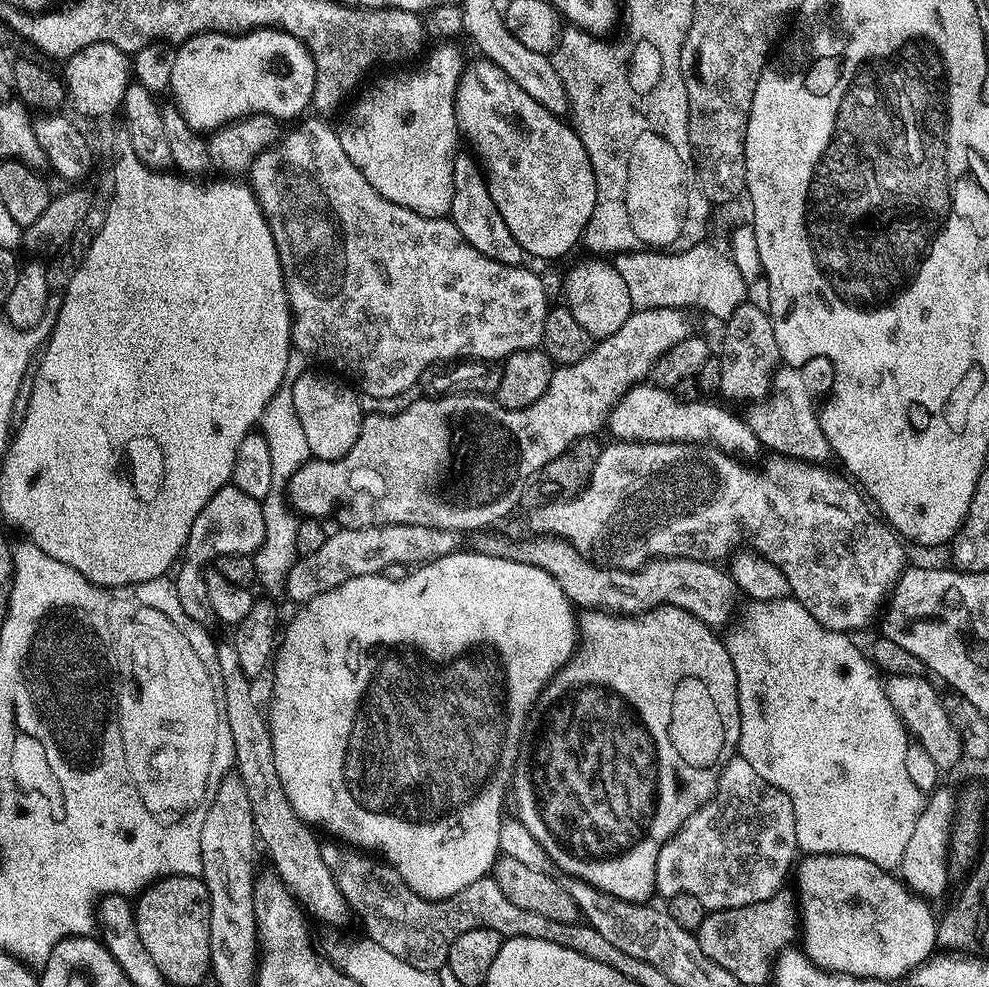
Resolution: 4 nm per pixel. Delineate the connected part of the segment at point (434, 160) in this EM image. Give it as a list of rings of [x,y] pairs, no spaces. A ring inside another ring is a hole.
[[[456,48],[430,52],[428,61],[417,72],[410,73],[408,80],[388,76],[373,88],[365,87],[355,97],[356,105],[338,128],[338,135],[346,158],[358,166],[366,182],[382,198],[426,218],[444,218],[454,202],[456,143],[462,140],[456,122],[456,88],[462,63]]]

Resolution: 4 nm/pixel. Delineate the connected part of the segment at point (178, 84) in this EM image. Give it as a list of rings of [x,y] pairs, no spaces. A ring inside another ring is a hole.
[[[257,28],[243,34],[203,32],[176,48],[170,96],[195,132],[211,134],[248,116],[295,121],[299,112],[309,111],[315,81],[314,58],[306,45],[288,32],[278,28]]]

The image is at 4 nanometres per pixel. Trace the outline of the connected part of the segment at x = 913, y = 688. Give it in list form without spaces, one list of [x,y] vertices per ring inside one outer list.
[[[888,676],[886,687],[888,697],[896,713],[903,720],[904,727],[915,737],[917,743],[923,745],[941,770],[948,770],[959,760],[965,759],[964,737],[961,729],[947,713],[942,692],[939,692],[931,682],[933,683],[931,679],[924,676]]]

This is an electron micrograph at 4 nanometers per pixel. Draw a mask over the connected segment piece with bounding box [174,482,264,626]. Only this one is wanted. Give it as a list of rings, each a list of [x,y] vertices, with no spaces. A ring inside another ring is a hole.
[[[230,482],[217,490],[214,498],[210,498],[210,502],[202,506],[202,510],[198,510],[198,518],[194,518],[194,526],[190,526],[190,534],[184,544],[182,559],[174,572],[178,602],[182,602],[182,610],[186,610],[186,615],[194,618],[194,622],[205,626],[217,623],[214,606],[210,606],[210,597],[206,595],[206,582],[202,567],[200,568],[200,560],[211,561],[217,555],[216,540],[232,540],[236,536],[236,528],[248,528],[252,520],[260,522],[263,519],[263,503],[250,498],[250,494],[242,494],[242,490],[238,490]]]

